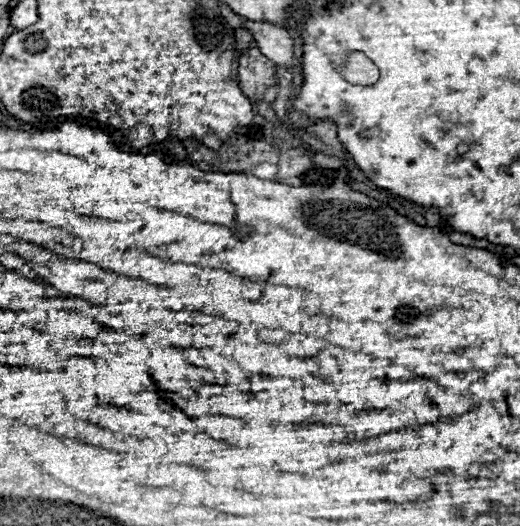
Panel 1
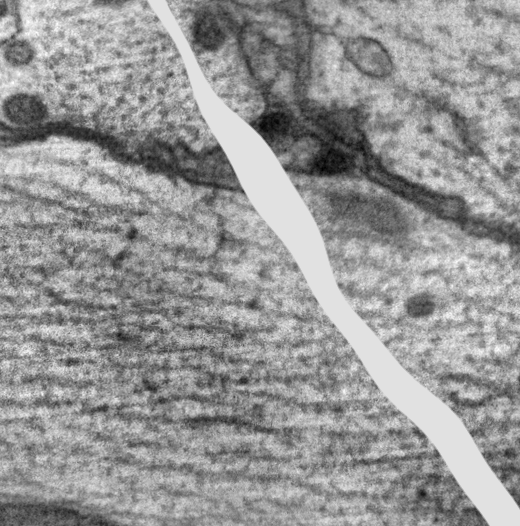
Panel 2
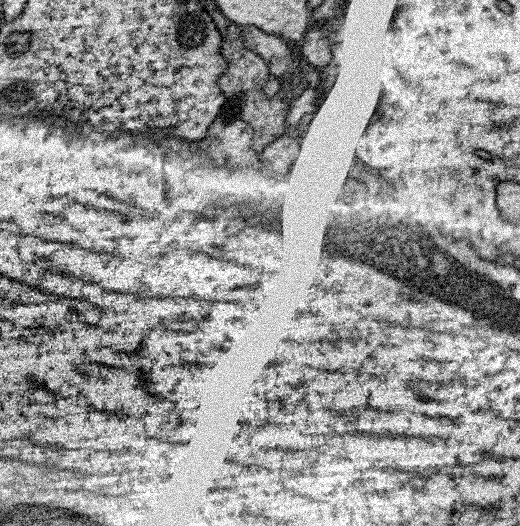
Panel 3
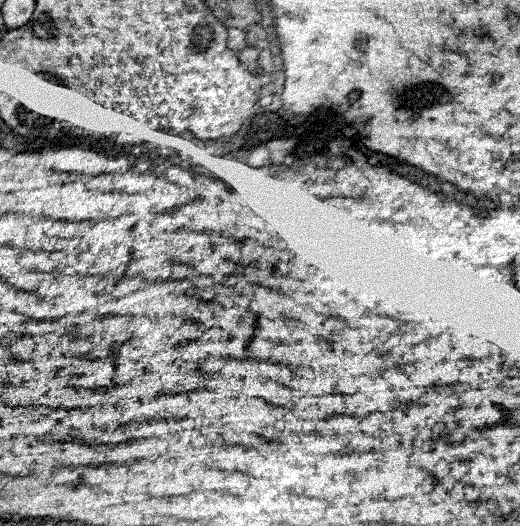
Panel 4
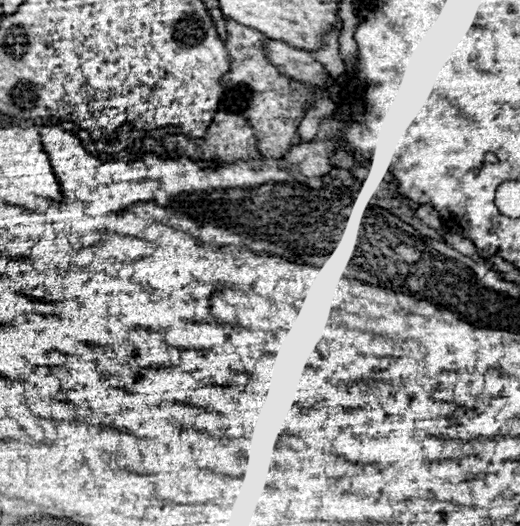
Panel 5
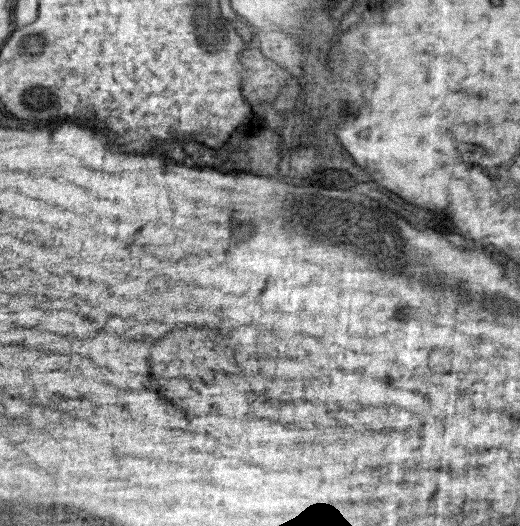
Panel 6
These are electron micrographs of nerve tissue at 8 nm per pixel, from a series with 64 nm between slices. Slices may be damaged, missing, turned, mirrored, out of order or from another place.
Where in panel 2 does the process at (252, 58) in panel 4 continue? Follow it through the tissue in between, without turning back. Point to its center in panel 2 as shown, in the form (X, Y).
(251, 40)

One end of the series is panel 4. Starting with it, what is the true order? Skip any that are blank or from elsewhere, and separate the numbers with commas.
4, 2, 1, 6, 3, 5

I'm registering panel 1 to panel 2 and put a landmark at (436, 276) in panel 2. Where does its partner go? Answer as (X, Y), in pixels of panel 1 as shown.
(422, 286)

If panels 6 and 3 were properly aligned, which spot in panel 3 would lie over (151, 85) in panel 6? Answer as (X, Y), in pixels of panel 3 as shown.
(132, 79)

